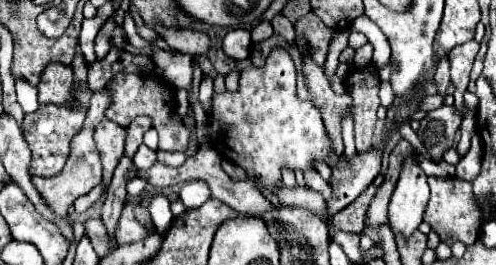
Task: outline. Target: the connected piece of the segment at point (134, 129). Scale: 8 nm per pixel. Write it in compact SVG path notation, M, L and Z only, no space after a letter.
M135 118L129 126L127 126L127 140L125 140L125 156L133 158L137 148L143 144L143 134L151 128L151 120L149 118Z

